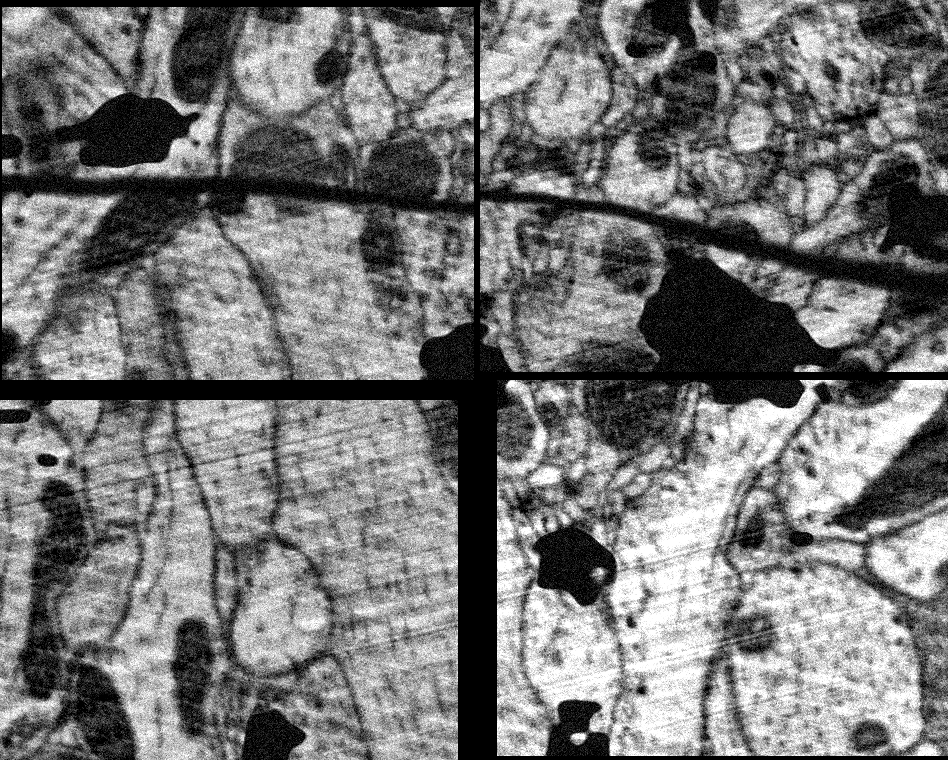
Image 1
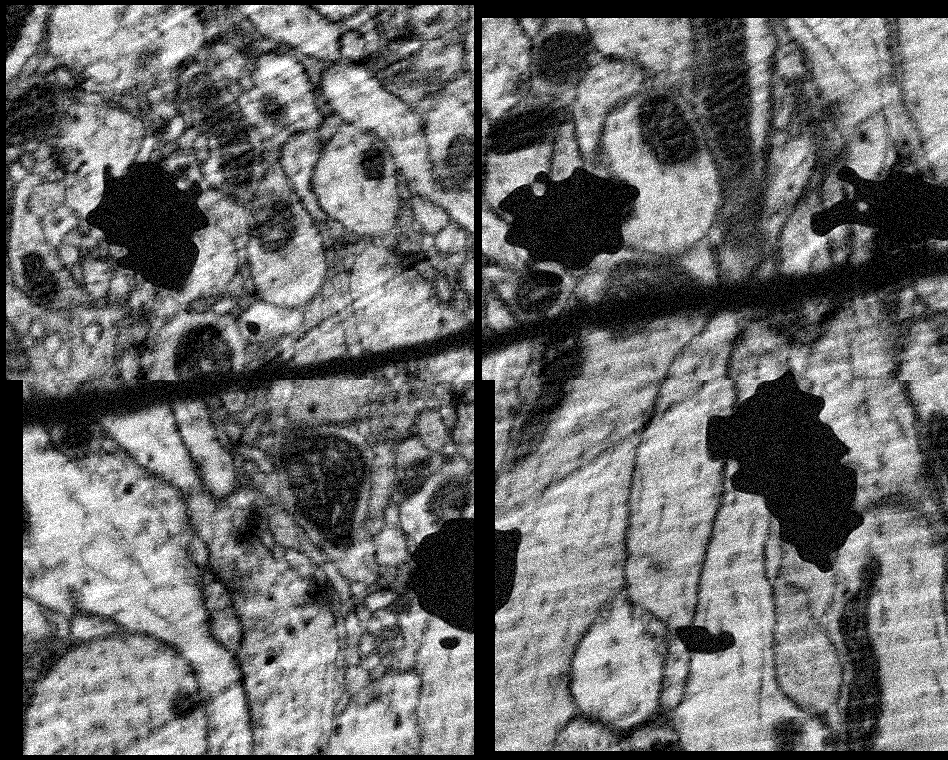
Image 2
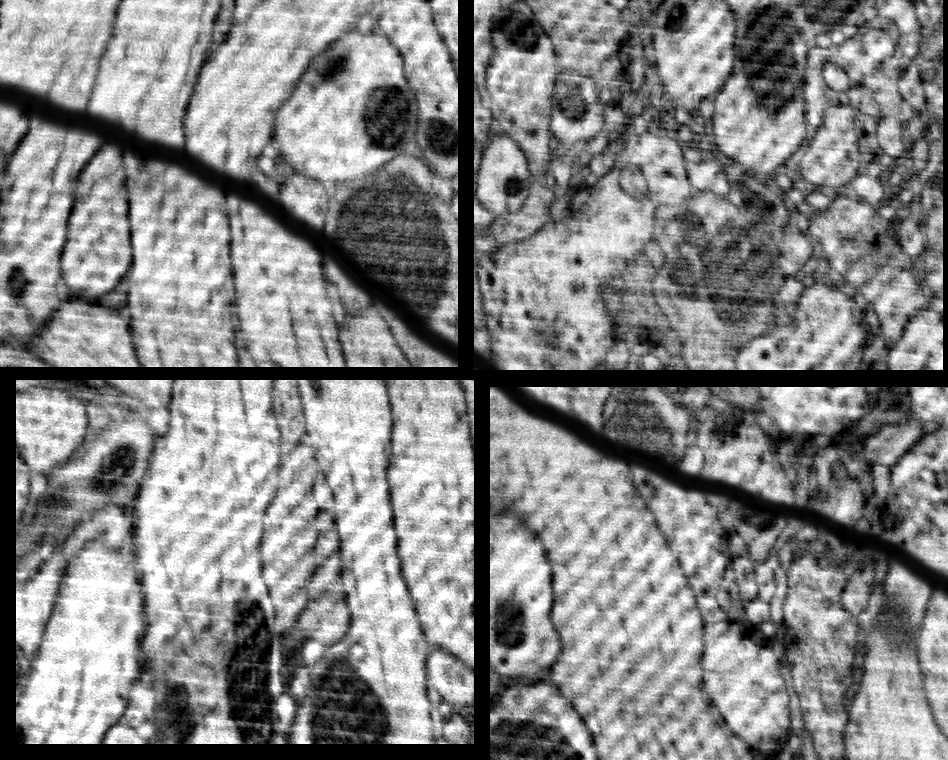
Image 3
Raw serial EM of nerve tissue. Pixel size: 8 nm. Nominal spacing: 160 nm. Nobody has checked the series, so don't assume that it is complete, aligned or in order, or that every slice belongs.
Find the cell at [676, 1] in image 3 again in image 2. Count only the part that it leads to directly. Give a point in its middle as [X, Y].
[354, 179]

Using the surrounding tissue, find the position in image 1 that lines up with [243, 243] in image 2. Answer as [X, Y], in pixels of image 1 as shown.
[689, 142]

